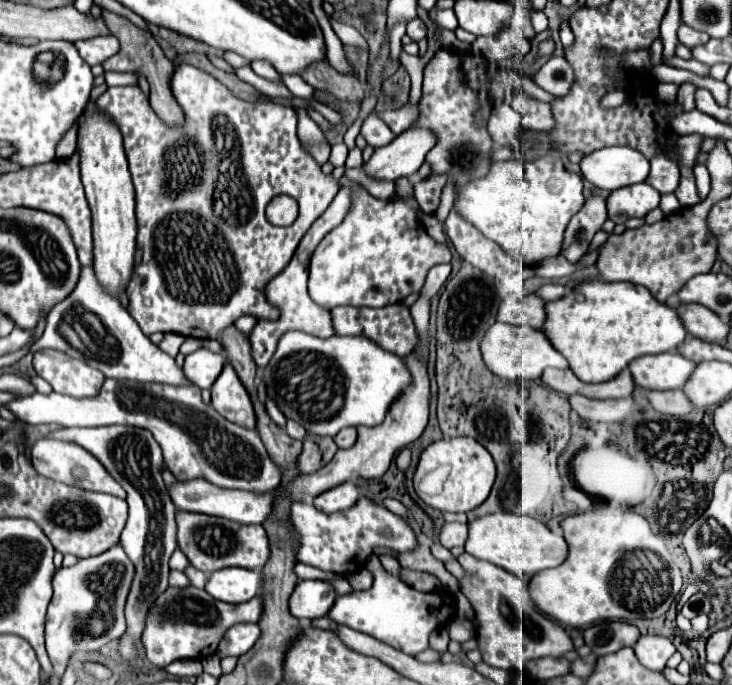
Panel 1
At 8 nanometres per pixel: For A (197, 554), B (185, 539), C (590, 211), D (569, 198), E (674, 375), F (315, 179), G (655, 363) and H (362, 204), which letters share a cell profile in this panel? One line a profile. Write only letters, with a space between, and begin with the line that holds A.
A B
C
D
E G
F
H

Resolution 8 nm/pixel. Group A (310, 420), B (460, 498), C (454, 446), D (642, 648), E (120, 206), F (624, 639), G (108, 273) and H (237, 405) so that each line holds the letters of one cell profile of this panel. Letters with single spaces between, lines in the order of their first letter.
A
B C
D
E G
F
H

